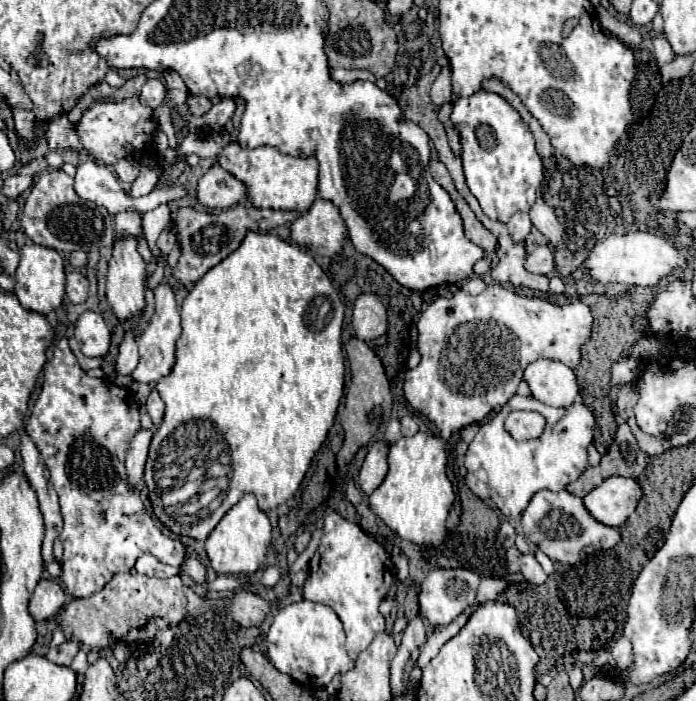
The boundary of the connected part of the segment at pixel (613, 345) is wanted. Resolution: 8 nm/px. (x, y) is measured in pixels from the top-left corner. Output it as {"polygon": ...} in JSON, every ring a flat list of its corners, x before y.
{"polygon":[[630,287,628,295,618,297,618,299,610,299,608,295,584,295,580,297,582,303,586,303,592,311,594,323,592,323,592,333,590,339,582,345,582,359,580,365,574,369,574,373,578,375,578,385,582,391,582,399,584,405,596,415,596,435,594,435,594,445,600,453,604,453,614,437,616,431,616,421,614,421,614,413,610,407,610,399,608,399,608,391,610,391,610,367,622,357,622,353,626,353,634,341,638,341,646,329,646,321,640,317,642,311,646,309,646,305,652,301,654,293,658,293,658,287]]}

